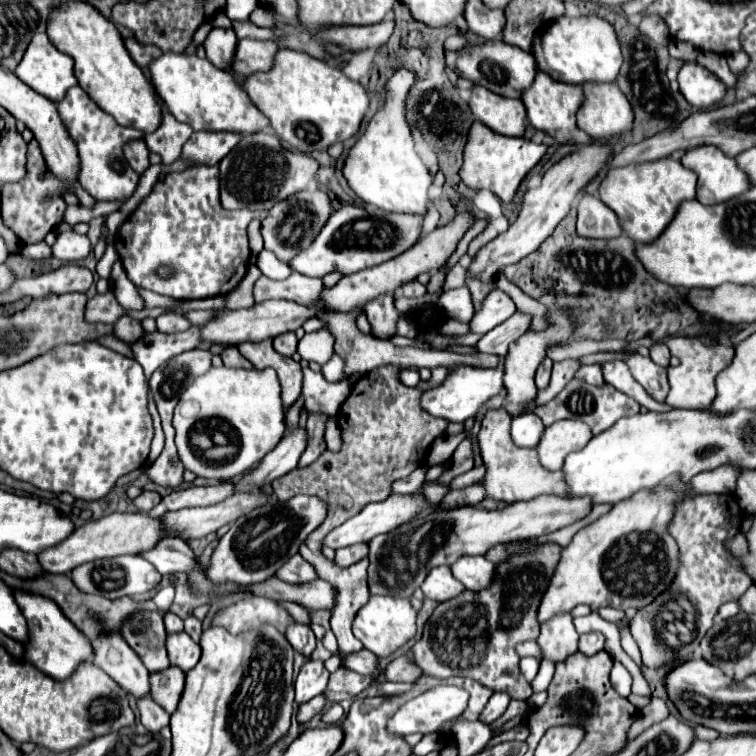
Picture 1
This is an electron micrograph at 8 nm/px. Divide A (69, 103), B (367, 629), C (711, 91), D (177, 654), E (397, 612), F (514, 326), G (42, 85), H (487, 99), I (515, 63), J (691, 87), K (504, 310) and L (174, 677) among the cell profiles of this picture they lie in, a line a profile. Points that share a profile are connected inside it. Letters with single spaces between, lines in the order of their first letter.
A
B E
C J
D
F
G
H
I
K
L

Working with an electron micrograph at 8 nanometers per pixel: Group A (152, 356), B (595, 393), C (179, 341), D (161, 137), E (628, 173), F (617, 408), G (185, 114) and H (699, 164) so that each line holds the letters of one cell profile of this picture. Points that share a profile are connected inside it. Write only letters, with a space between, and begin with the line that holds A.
A C
B F
D
E
G
H

